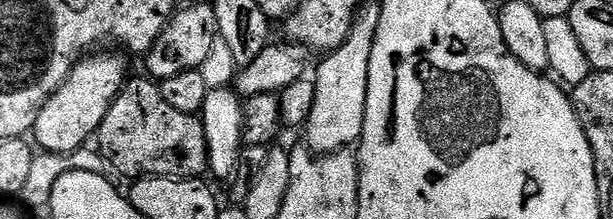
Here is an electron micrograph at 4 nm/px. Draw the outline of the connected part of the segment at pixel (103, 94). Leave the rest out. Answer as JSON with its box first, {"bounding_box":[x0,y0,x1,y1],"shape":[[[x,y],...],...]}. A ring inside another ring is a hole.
{"bounding_box":[31,54,127,152],"shape":[[[89,54],[78,60],[69,77],[58,86],[57,93],[39,110],[31,133],[38,149],[47,152],[74,152],[77,148],[86,147],[96,137],[103,118],[107,118],[107,110],[111,110],[113,100],[127,83],[127,75],[125,76],[123,57],[93,55],[97,54]]]}

